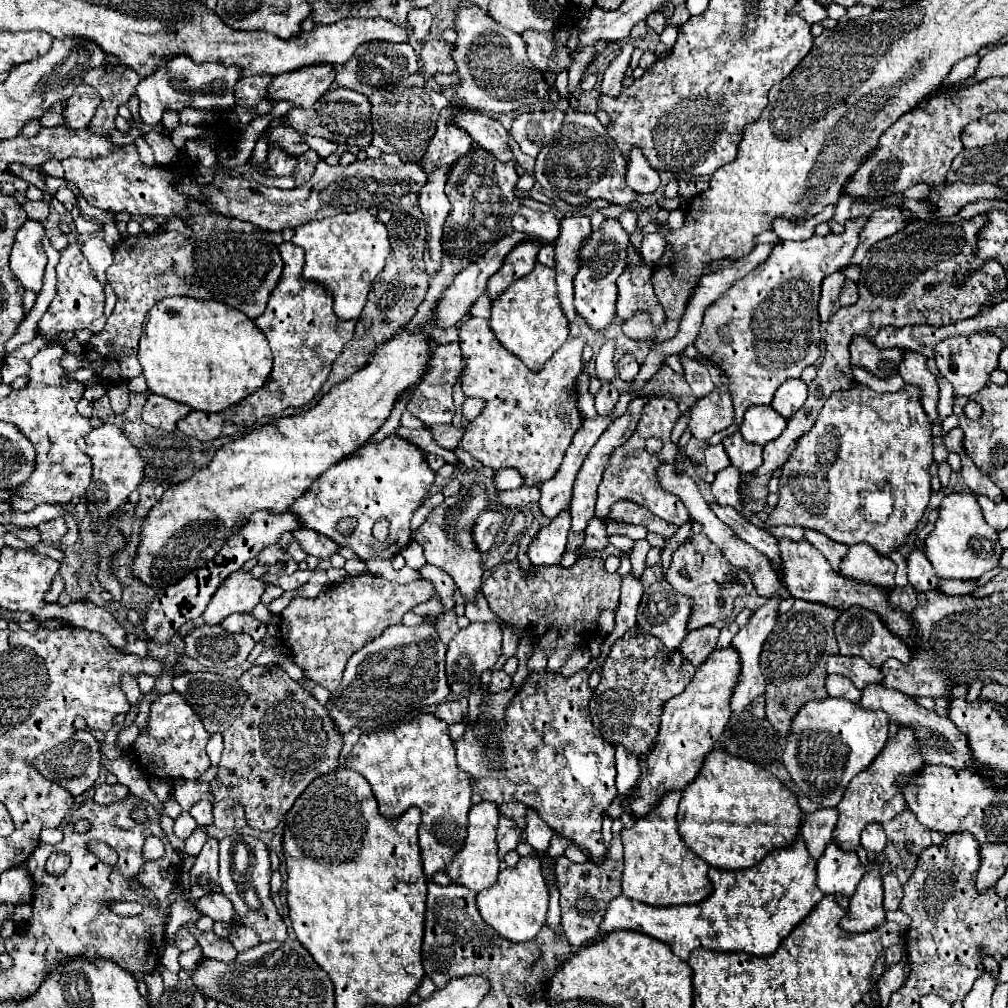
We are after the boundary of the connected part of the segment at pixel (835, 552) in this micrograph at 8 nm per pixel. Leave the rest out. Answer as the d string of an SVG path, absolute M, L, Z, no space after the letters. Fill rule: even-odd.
M806 530L804 538L826 556L828 564L830 564L836 572L840 572L842 558L844 558L844 554L848 554L850 546L840 544L840 542L836 542L836 540L830 540L828 536L824 536L824 534L820 534L820 532L814 532L814 530Z

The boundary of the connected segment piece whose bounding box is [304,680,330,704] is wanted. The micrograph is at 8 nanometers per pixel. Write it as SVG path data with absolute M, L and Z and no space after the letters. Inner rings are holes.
M304 680L304 686L312 690L312 696L314 696L314 698L316 698L320 704L328 702L328 698L330 698L330 692L328 692L324 686L318 686L318 684L316 684L316 682L312 682L312 680Z

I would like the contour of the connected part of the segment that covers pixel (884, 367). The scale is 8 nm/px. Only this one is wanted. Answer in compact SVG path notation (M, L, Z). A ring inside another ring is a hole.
M854 338L850 342L850 362L866 368L878 378L890 378L898 372L904 360L904 348L878 348L868 338Z

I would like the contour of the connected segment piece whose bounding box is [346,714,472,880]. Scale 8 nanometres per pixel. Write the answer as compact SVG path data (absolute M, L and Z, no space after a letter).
M420 714L412 722L388 730L362 732L348 754L346 768L360 772L370 782L384 818L398 818L412 806L420 808L422 824L418 836L424 874L432 880L436 872L444 872L452 858L464 848L468 810L472 806L470 776L456 766L448 724L440 722L434 714Z

